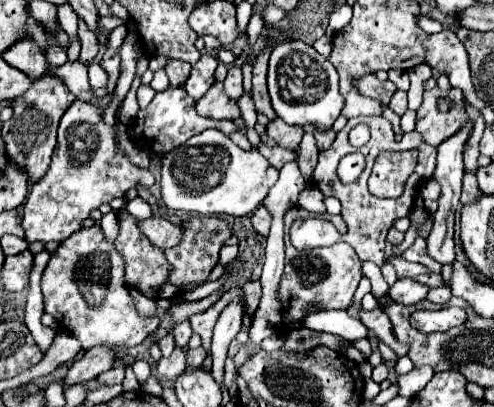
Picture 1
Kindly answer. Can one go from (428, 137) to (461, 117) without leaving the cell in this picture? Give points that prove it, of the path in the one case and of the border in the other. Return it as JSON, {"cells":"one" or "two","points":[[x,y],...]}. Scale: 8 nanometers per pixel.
{"cells":"one","points":[[445,131]]}

